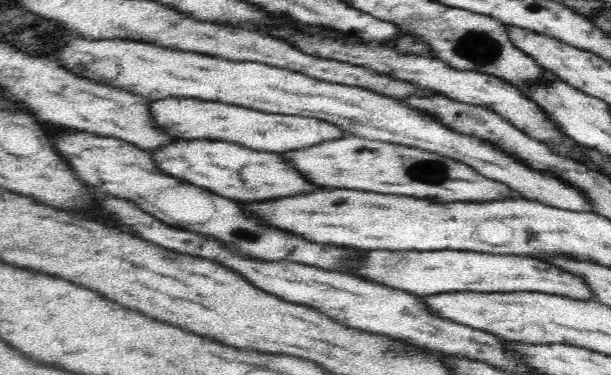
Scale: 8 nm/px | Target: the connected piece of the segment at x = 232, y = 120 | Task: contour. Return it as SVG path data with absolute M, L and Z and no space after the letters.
M165 98L161 102L155 102L151 106L151 112L159 126L163 126L169 134L179 136L183 140L205 138L205 140L217 140L217 142L233 142L233 144L239 144L251 150L261 150L261 152L293 152L293 150L305 150L311 146L345 138L343 130L315 118L261 114L249 108L225 106L221 102Z

